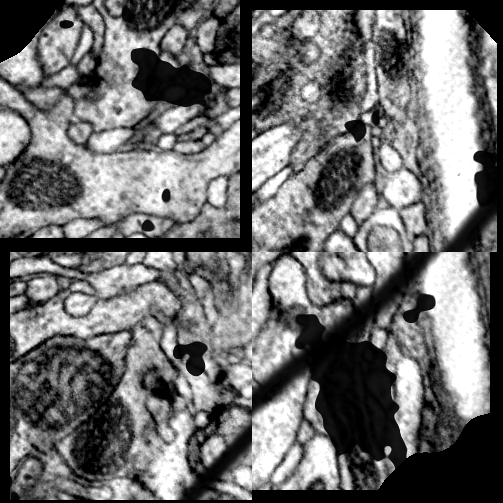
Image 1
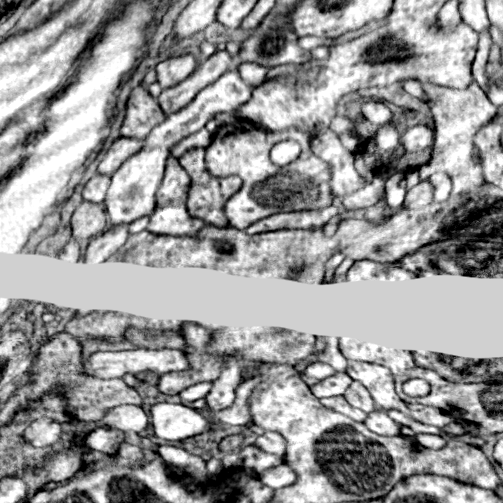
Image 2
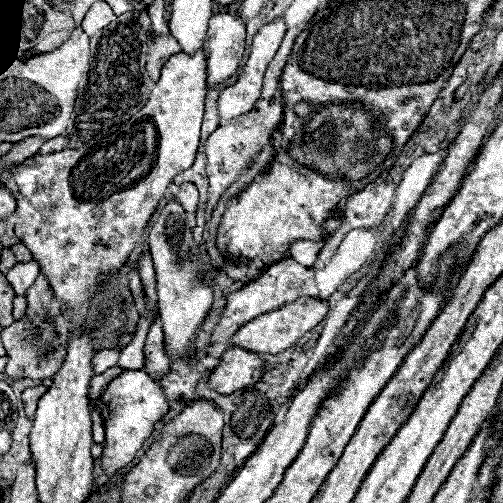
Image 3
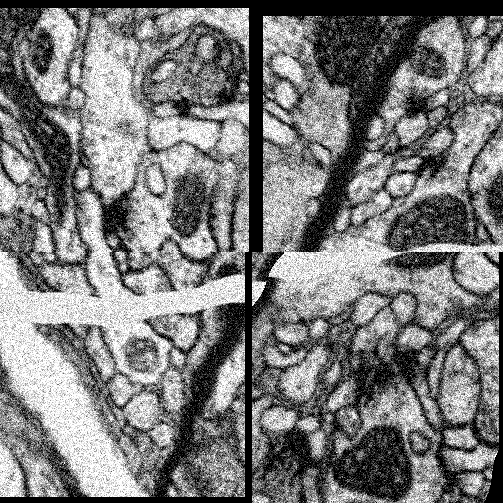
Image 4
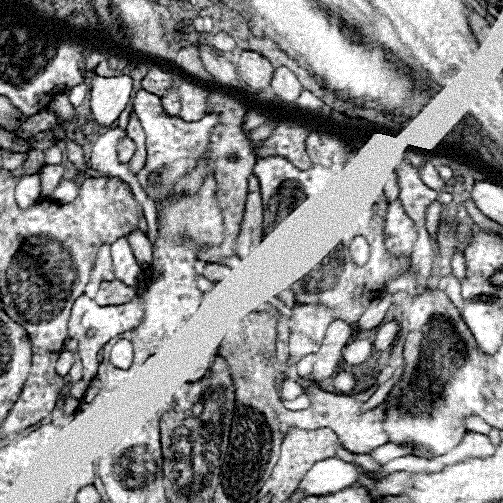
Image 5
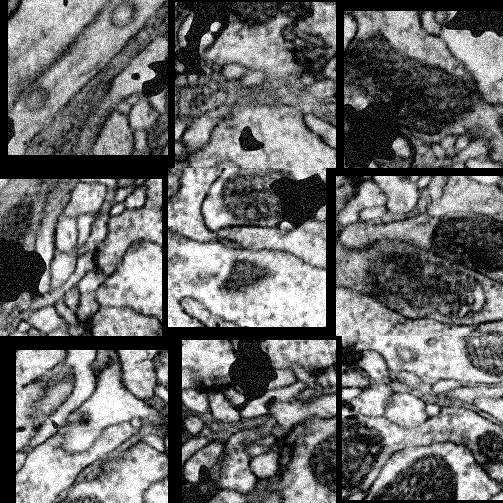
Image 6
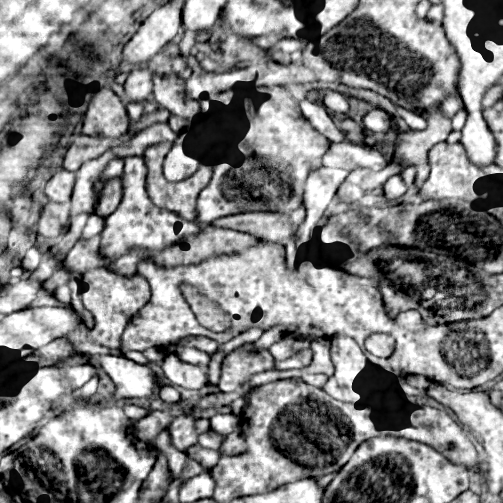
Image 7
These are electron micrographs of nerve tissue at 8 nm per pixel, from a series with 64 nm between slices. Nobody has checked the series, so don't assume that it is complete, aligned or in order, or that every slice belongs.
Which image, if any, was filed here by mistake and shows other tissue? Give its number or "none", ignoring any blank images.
3

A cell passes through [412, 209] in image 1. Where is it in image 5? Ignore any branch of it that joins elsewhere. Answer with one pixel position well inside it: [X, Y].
[285, 85]

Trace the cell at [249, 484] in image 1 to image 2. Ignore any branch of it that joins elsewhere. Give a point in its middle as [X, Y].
[414, 87]

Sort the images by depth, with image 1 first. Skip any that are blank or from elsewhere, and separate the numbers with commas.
1, 4, 2, 5, 7, 6

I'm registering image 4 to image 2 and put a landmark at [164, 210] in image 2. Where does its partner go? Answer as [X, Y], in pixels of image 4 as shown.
[174, 331]

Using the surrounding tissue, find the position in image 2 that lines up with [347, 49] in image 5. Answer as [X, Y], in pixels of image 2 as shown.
[58, 135]

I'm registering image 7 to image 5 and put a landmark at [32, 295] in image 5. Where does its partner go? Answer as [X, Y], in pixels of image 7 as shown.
[326, 440]

